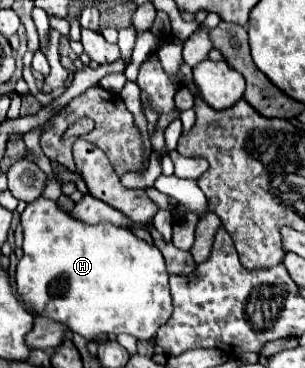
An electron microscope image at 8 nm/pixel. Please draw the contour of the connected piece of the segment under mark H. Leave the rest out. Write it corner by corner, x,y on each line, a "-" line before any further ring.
44,196
30,202
20,218
24,226
24,256
16,268
16,290
30,312
62,322
84,338
126,332
138,340
150,340
156,330
172,316
172,296
168,284
170,276
164,256
156,246
136,238
128,228
110,222
96,226
84,224
60,210
54,200

